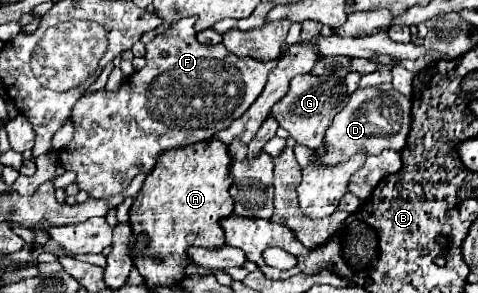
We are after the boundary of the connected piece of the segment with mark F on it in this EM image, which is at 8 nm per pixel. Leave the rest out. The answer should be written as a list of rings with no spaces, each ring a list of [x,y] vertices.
[[[195,17],[182,18],[170,29],[158,33],[146,45],[146,67],[126,77],[118,91],[96,91],[82,95],[72,109],[74,137],[68,147],[58,151],[58,163],[66,171],[76,173],[78,189],[86,191],[90,197],[112,197],[130,185],[138,173],[150,173],[154,169],[156,157],[162,151],[184,147],[190,143],[204,141],[216,131],[228,127],[232,119],[244,115],[244,111],[256,101],[262,93],[268,73],[276,67],[276,61],[256,61],[250,57],[236,57],[220,45],[202,45],[196,39]]]

